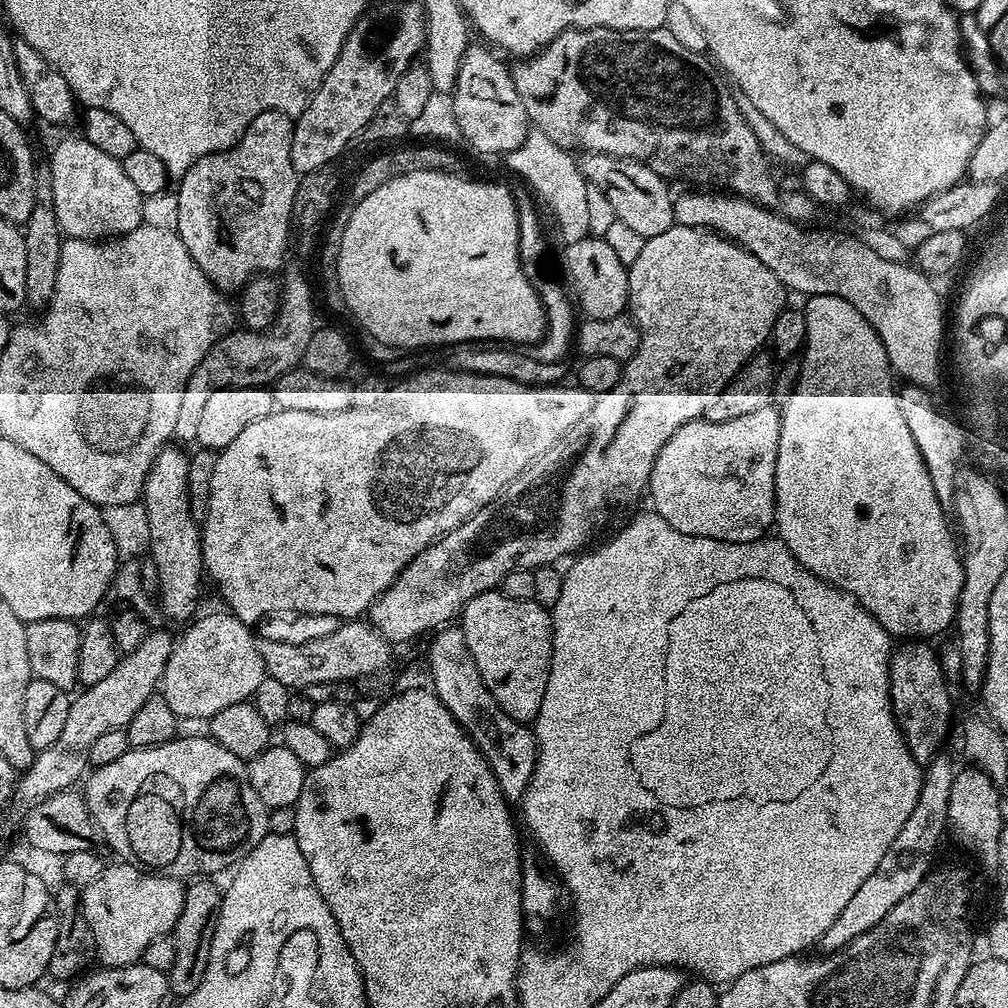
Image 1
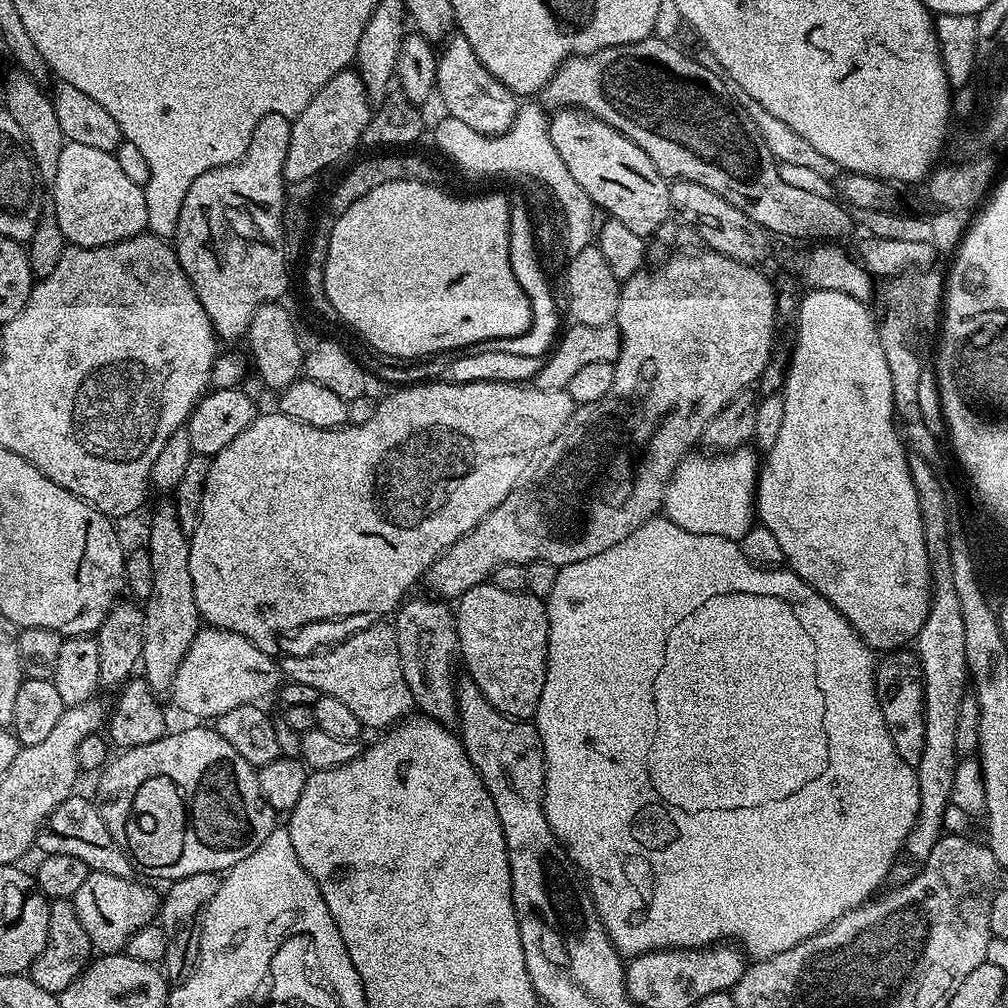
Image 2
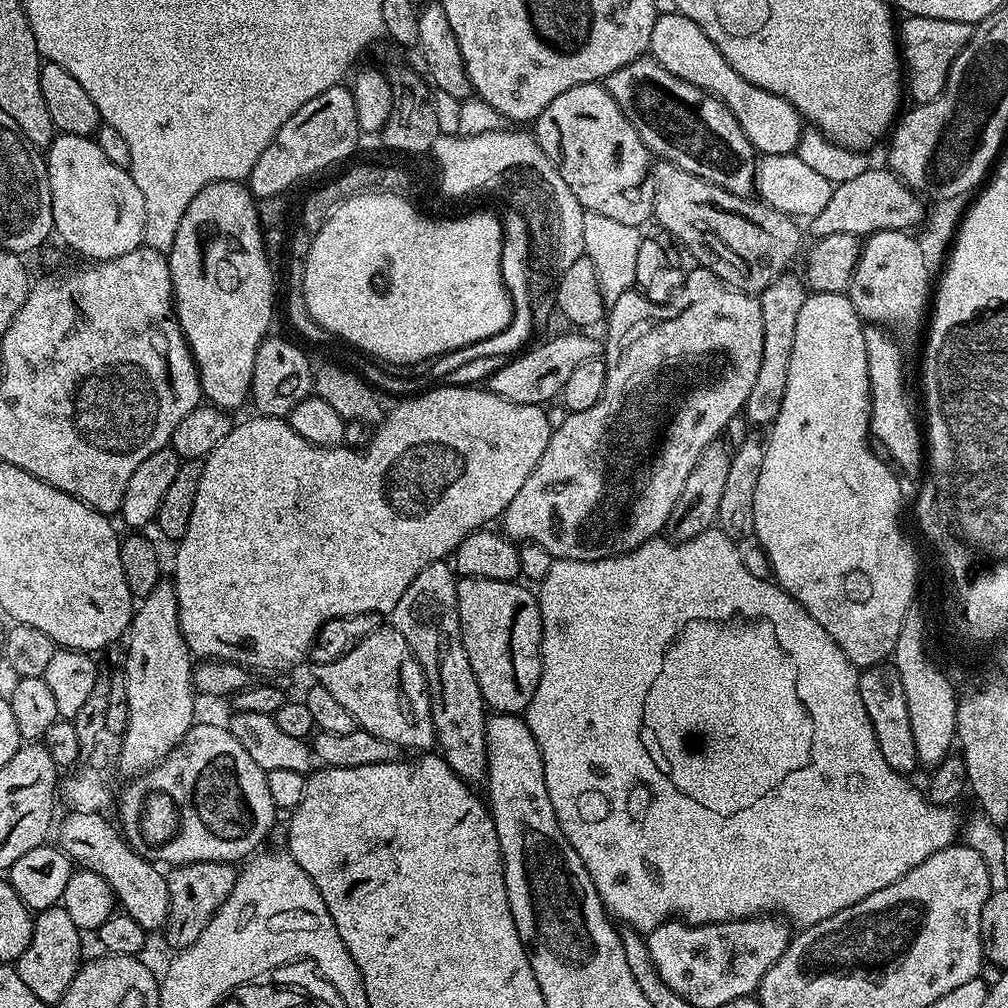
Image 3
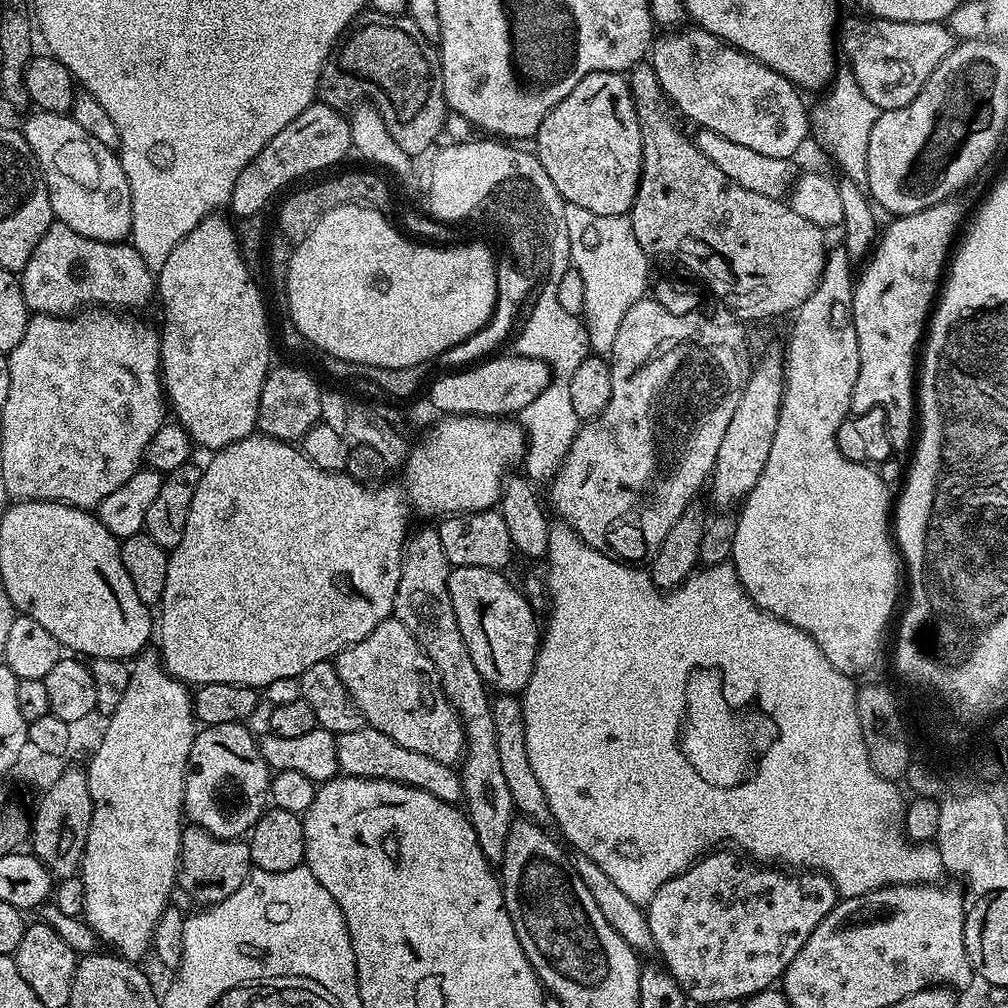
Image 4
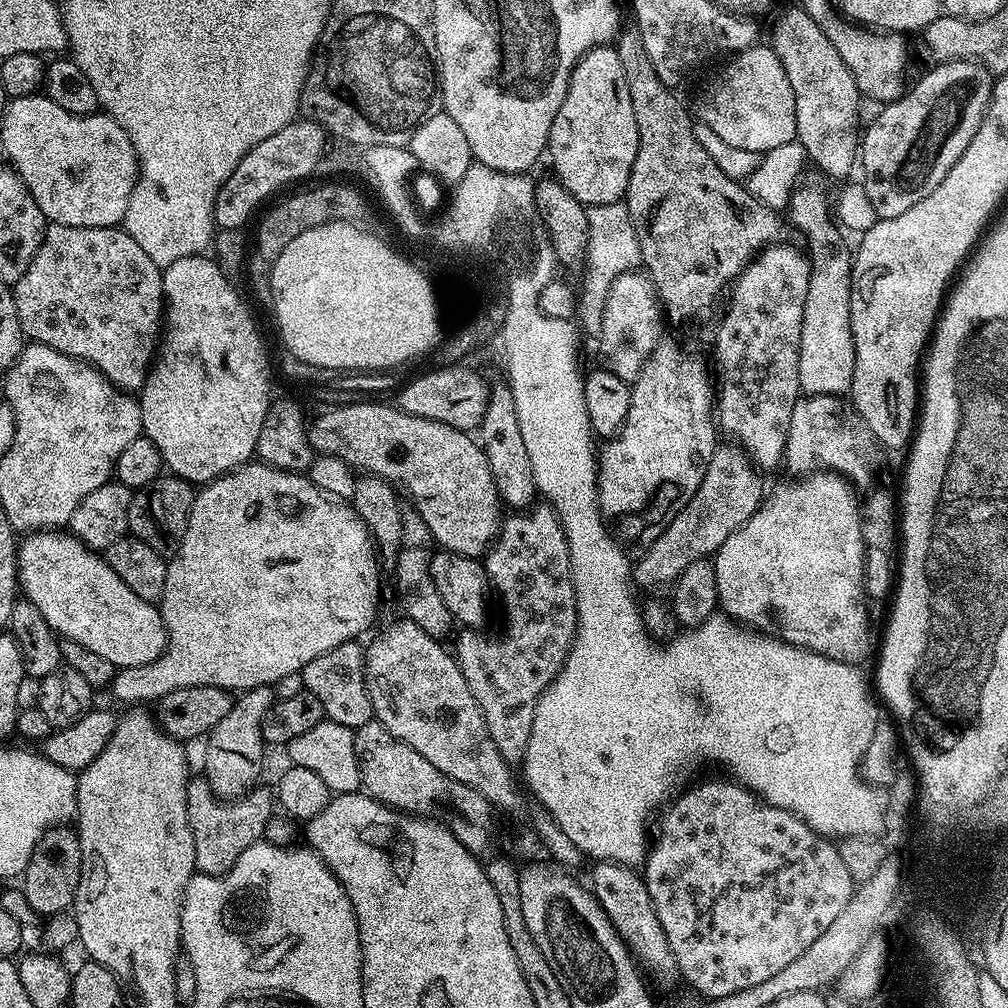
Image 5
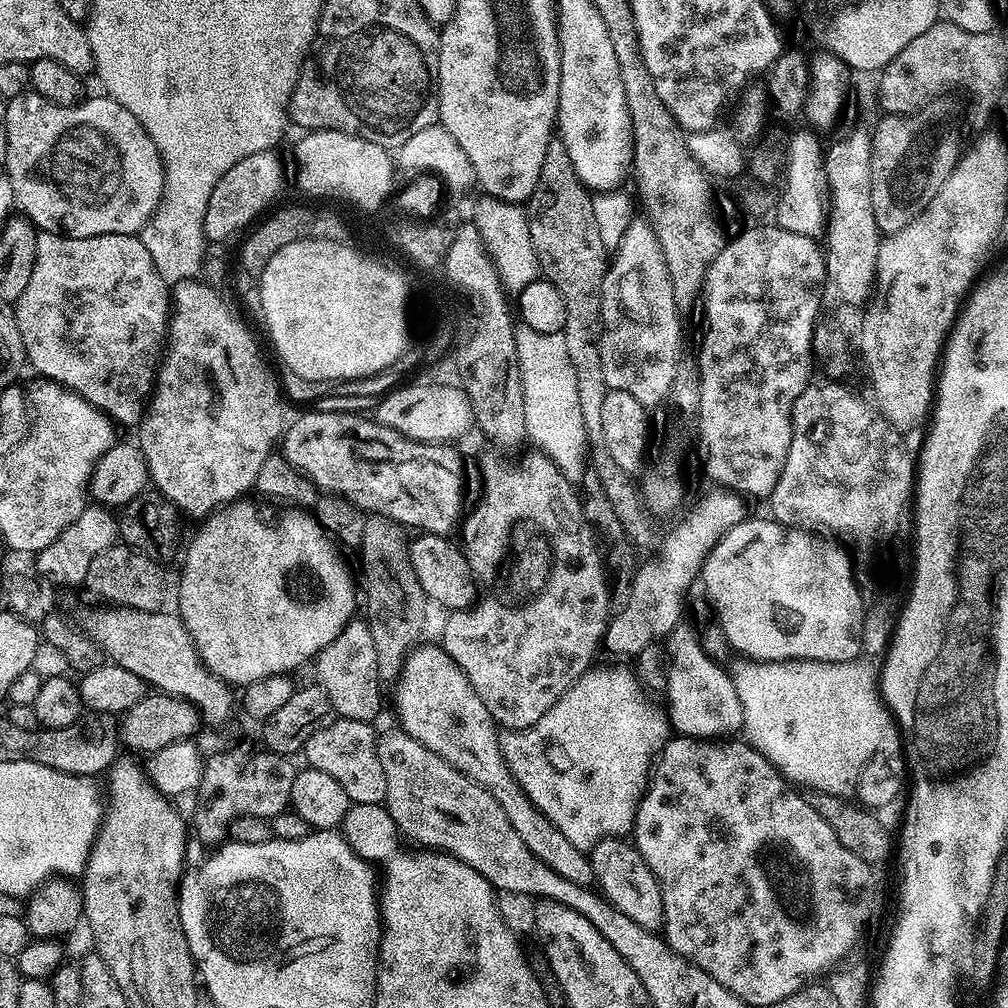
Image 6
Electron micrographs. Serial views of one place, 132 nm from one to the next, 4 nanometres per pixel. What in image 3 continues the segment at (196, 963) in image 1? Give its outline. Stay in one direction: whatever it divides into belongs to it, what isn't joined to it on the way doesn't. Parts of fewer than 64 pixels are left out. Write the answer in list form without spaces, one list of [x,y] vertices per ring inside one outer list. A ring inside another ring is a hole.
[[[203,860],[197,864],[182,864],[173,867],[167,873],[170,910],[168,911],[168,923],[164,925],[162,932],[163,935],[168,935],[168,944],[173,950],[188,948],[194,942],[198,942],[198,934],[206,930],[210,918],[224,904],[224,900],[230,898],[230,890],[234,890],[237,875],[237,869],[231,863],[222,860]]]

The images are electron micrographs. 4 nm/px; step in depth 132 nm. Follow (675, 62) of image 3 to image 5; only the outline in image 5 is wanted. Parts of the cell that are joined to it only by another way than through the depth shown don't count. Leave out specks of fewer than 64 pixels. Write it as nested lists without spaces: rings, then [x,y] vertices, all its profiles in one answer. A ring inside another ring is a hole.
[[[754,44],[740,53],[735,53],[729,60],[731,61],[720,72],[710,77],[699,90],[694,106],[692,105],[693,117],[699,123],[709,126],[714,134],[732,148],[765,154],[778,146],[795,141],[797,110],[794,90],[791,89],[786,70],[783,69],[776,52],[769,45]]]

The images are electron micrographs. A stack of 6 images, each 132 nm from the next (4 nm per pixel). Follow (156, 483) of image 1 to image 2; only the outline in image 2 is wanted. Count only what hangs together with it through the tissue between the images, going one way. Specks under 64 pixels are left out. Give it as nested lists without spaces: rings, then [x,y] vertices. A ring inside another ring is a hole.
[[[171,502],[158,505],[150,521],[147,550],[154,569],[154,590],[150,590],[147,600],[142,604],[144,641],[140,664],[143,679],[148,681],[152,691],[164,694],[172,687],[175,672],[183,656],[190,650],[196,633],[201,630],[202,621],[194,602],[194,582],[190,582],[190,537],[182,530],[182,526],[178,526],[176,505]]]

